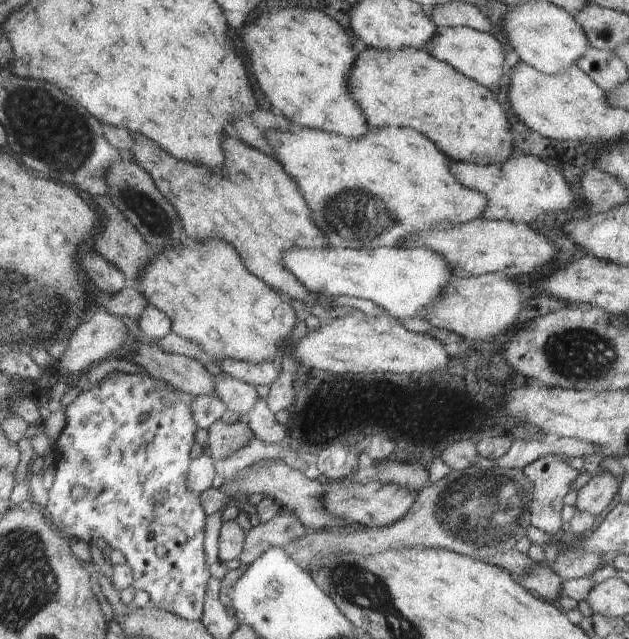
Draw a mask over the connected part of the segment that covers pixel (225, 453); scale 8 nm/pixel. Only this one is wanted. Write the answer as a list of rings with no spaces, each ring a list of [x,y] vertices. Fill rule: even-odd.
[[[216,422],[207,430],[209,434],[210,452],[214,460],[224,460],[244,448],[252,438],[256,438],[254,430],[249,424],[238,422]]]

